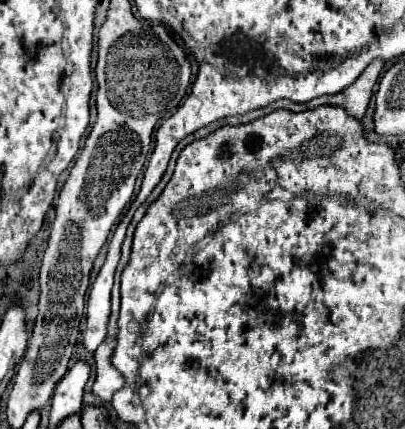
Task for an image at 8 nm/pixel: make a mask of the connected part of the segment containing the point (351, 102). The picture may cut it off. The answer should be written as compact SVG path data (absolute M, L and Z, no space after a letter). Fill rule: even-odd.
M380 58L374 60L358 76L358 82L354 82L354 86L348 86L346 90L342 90L342 94L318 96L318 98L314 98L310 102L304 102L304 104L294 104L290 100L276 100L276 102L268 104L264 110L266 110L266 114L272 112L272 110L276 110L276 108L286 108L286 110L292 110L292 112L302 112L302 110L308 110L308 108L332 104L332 106L346 108L346 112L352 114L354 118L362 118L364 112L366 112L366 108L368 108L368 104L370 104L370 98L372 98L372 92L374 92L374 84L380 78L382 68L384 68L384 62Z

